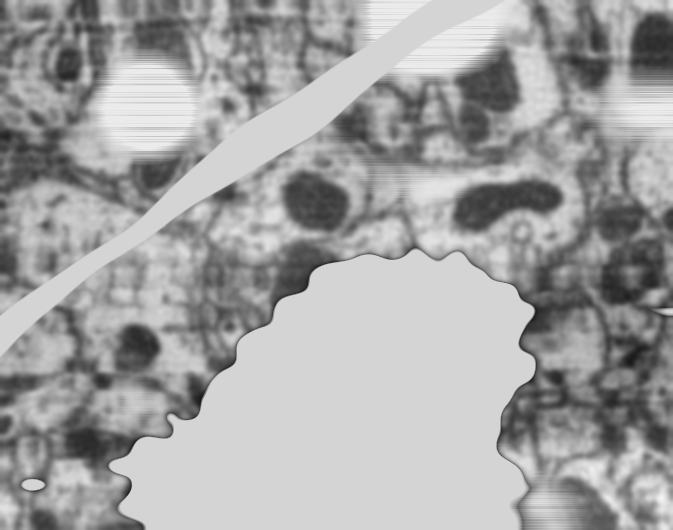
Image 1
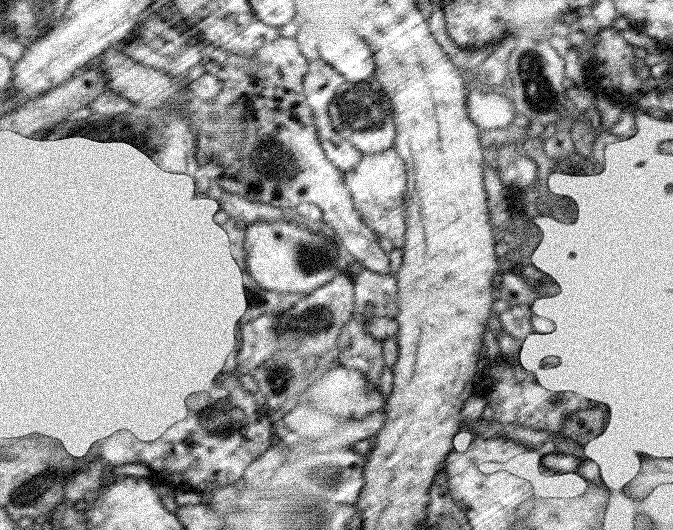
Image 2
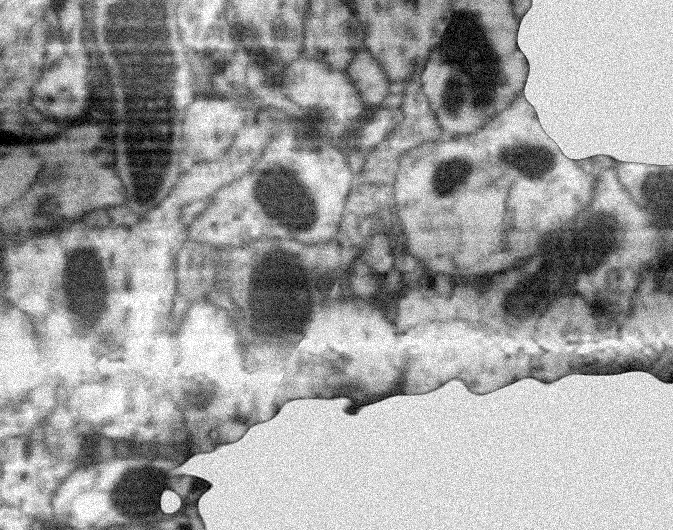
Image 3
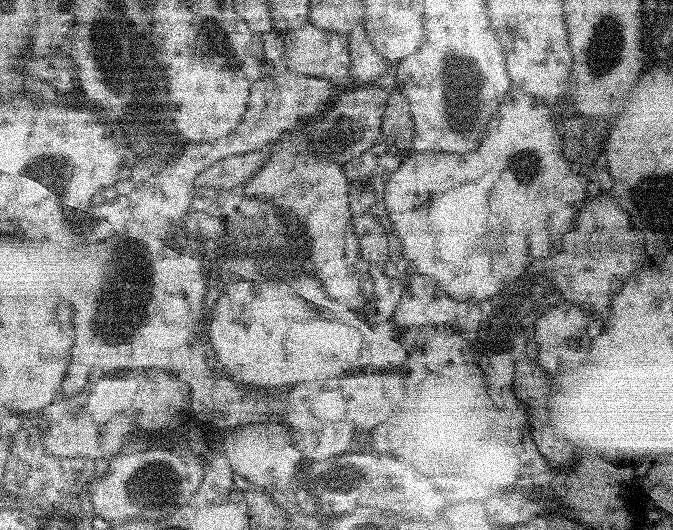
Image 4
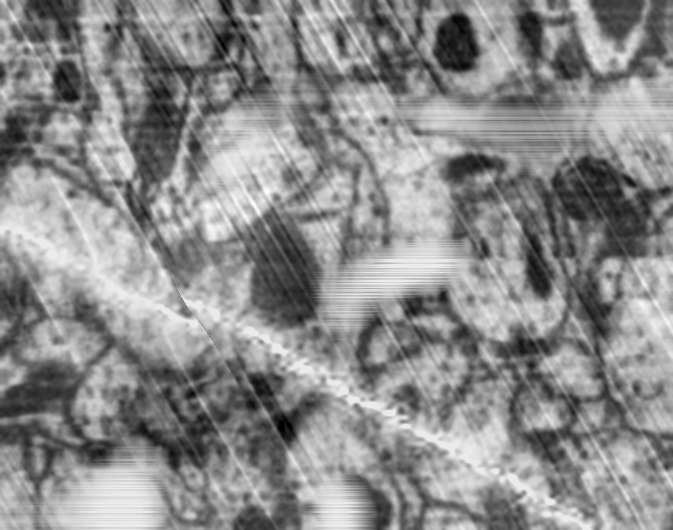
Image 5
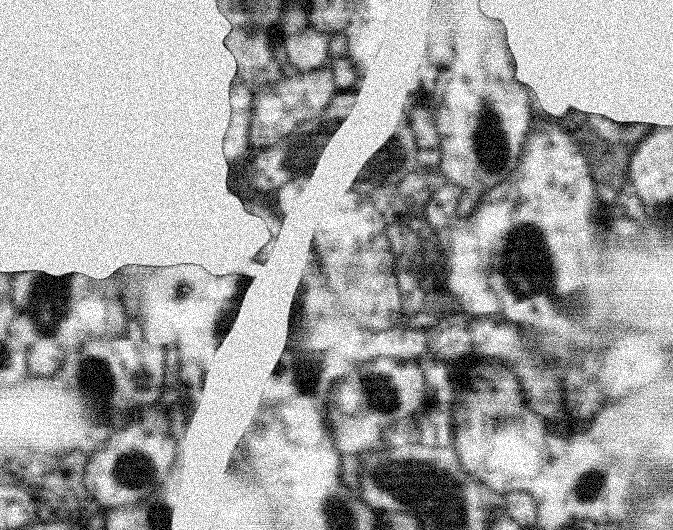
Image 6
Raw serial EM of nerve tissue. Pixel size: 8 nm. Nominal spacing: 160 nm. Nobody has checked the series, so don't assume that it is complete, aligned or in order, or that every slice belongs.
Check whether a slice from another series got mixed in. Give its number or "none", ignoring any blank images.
2

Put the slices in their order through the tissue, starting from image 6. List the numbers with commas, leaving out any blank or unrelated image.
6, 4, 3, 1, 5

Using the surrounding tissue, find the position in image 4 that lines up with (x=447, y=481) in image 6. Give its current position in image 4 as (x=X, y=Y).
(x=423, y=481)

